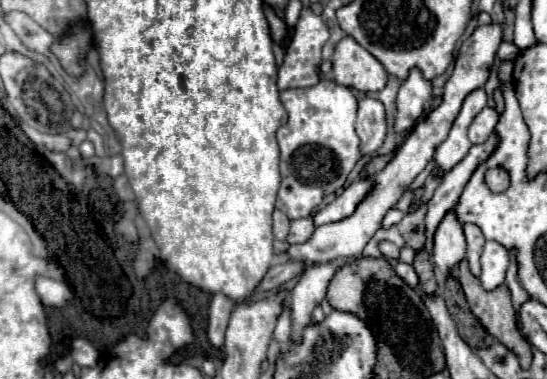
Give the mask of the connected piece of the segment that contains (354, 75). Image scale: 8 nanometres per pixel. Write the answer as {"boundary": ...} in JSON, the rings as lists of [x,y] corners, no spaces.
{"boundary":[[[346,36],[338,42],[332,56],[332,68],[334,80],[340,86],[356,88],[360,92],[378,92],[388,80],[384,66],[352,36]]]}

